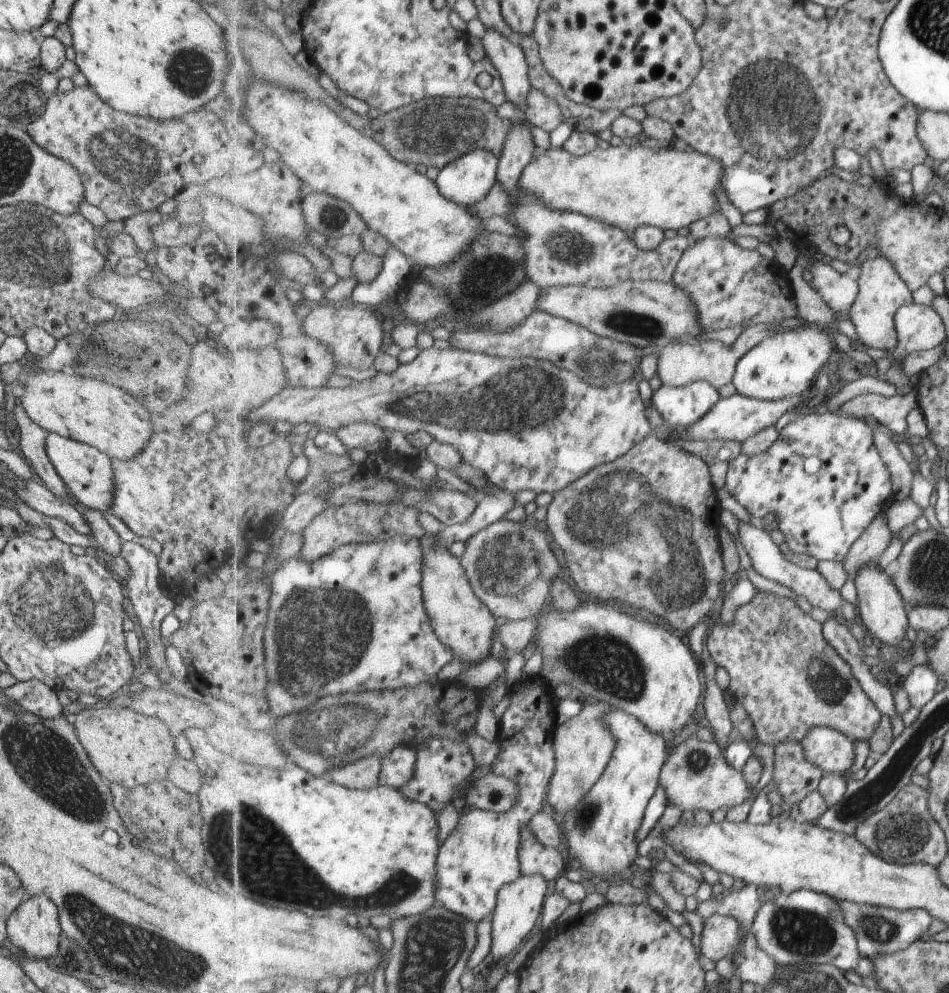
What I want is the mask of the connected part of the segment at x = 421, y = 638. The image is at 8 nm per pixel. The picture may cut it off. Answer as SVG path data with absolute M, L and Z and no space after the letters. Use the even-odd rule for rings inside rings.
M403 535L390 537L387 542L351 543L341 546L333 554L315 562L307 562L303 557L292 557L286 560L272 576L272 596L269 601L270 616L265 634L266 667L268 686L267 700L270 707L266 714L270 719L291 716L299 712L303 704L319 702L321 698L335 698L339 694L363 694L375 690L409 690L415 686L429 682L433 676L439 674L446 664L451 662L453 652L439 640L432 626L430 615L427 613L426 600L423 599L423 546L417 538ZM341 616L351 626L341 626Z

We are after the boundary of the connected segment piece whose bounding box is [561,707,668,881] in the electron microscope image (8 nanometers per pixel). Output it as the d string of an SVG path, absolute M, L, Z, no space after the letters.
M617 707L603 716L603 722L618 740L618 746L603 777L583 798L581 805L564 816L561 826L569 852L581 872L588 876L599 874L605 881L613 878L631 880L631 866L639 858L637 832L660 785L662 769L668 758L667 738Z

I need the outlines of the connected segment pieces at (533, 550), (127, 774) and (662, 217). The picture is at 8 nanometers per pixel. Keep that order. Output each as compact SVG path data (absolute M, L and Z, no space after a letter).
M506 518L502 519L501 521L495 522L494 524L491 524L487 529L484 529L482 532L479 532L478 534L475 534L474 537L470 539L469 542L466 543L466 550L463 556L460 558L462 562L462 566L466 568L467 575L470 578L470 583L474 587L475 594L478 595L478 598L482 600L483 603L487 604L487 607L490 608L491 612L493 612L494 616L497 616L499 618L505 618L505 619L528 619L528 618L536 618L537 614L540 614L542 611L547 611L551 608L552 598L551 598L551 592L553 590L552 587L555 586L555 580L559 579L559 574L563 574L563 562L559 562L559 554L555 554L555 546L551 546L551 536L552 534L548 532L547 528L544 528L544 522L535 522L533 519L529 519L528 522L525 522L525 524L519 524L517 522L512 522L511 520L508 520Z
M85 706L75 714L72 726L81 748L101 779L125 789L166 779L165 772L176 755L174 736L167 726L155 717L137 714L129 708Z
M614 141L610 147L604 149L601 145L597 150L593 150L593 152L585 154L584 156L571 154L571 152L568 152L564 148L555 149L550 147L545 152L541 152L537 160L533 160L527 168L523 170L523 176L521 176L517 188L521 188L521 190L527 192L527 194L537 196L545 206L549 206L549 208L555 212L560 212L561 214L585 214L591 216L591 218L599 218L599 220L603 220L603 222L607 222L607 224L611 224L611 226L615 226L615 228L619 228L619 230L623 230L623 232L627 234L629 232L634 233L637 229L641 228L641 226L657 226L663 231L669 229L677 231L681 230L681 228L690 228L696 221L703 220L703 218L707 218L707 216L711 216L711 214L715 214L717 210L720 210L719 200L717 200L715 192L717 192L717 188L722 188L722 181L723 162L719 162L719 159L697 152L697 150L693 150L690 147L686 150L674 150L670 149L670 147L651 149L649 146L625 146Z

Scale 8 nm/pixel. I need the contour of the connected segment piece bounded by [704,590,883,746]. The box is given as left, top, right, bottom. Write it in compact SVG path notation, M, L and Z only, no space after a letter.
M758 591L750 604L745 604L735 614L735 624L727 626L719 619L719 609L708 622L705 643L710 658L729 672L731 685L728 689L735 702L741 702L755 726L761 743L779 746L785 742L800 744L817 726L829 726L853 741L871 741L879 729L883 716L873 699L863 690L855 678L851 664L827 642L824 624L815 620L815 614L805 613L795 600Z

